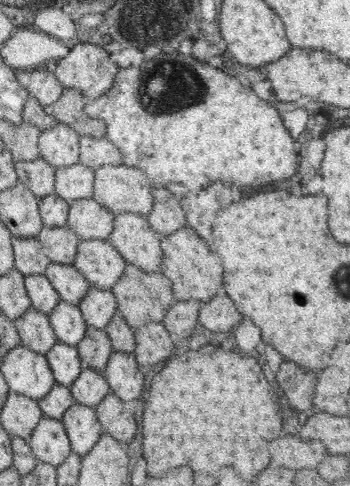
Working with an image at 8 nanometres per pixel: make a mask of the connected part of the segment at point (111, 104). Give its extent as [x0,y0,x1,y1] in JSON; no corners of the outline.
[83,55,298,196]

